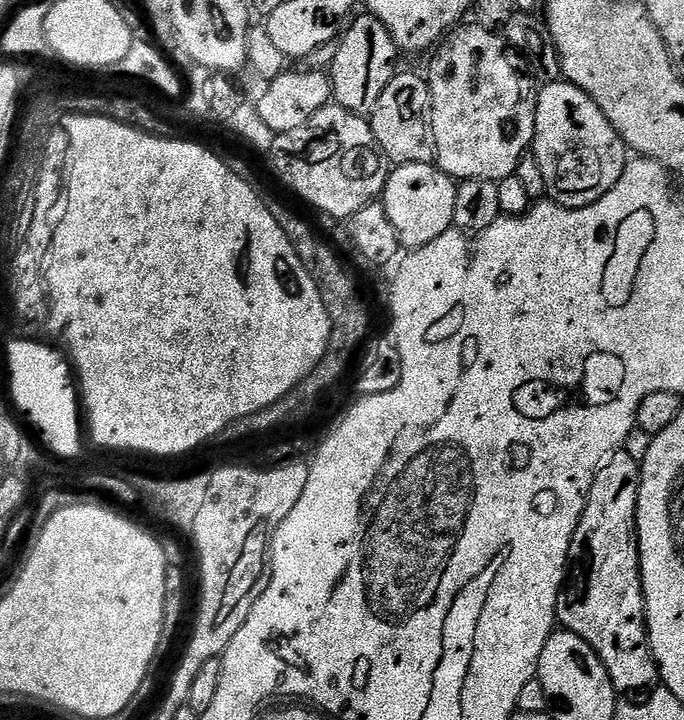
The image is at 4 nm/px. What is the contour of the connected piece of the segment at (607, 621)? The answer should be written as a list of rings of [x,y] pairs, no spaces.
[[[621,450],[604,462],[600,473],[590,486],[588,504],[584,507],[578,530],[568,551],[571,564],[570,579],[561,591],[556,604],[556,619],[566,632],[578,634],[602,658],[602,666],[610,674],[618,694],[636,692],[658,680],[656,659],[648,647],[648,622],[644,614],[644,587],[640,581],[640,540],[636,536],[636,507],[640,489],[640,460],[632,457],[628,450]]]

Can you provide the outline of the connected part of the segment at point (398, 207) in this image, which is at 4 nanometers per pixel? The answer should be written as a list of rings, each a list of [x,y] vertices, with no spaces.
[[[435,163],[402,164],[389,171],[382,203],[394,230],[398,230],[398,238],[405,249],[421,248],[434,242],[434,238],[453,231],[457,187],[457,181]]]

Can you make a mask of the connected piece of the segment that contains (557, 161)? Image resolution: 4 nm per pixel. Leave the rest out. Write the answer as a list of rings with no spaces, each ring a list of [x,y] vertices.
[[[567,82],[544,84],[536,97],[536,133],[532,139],[531,155],[542,166],[542,178],[547,195],[567,208],[585,208],[600,200],[622,178],[630,159],[630,149],[624,139],[610,126],[606,114],[582,89]]]

